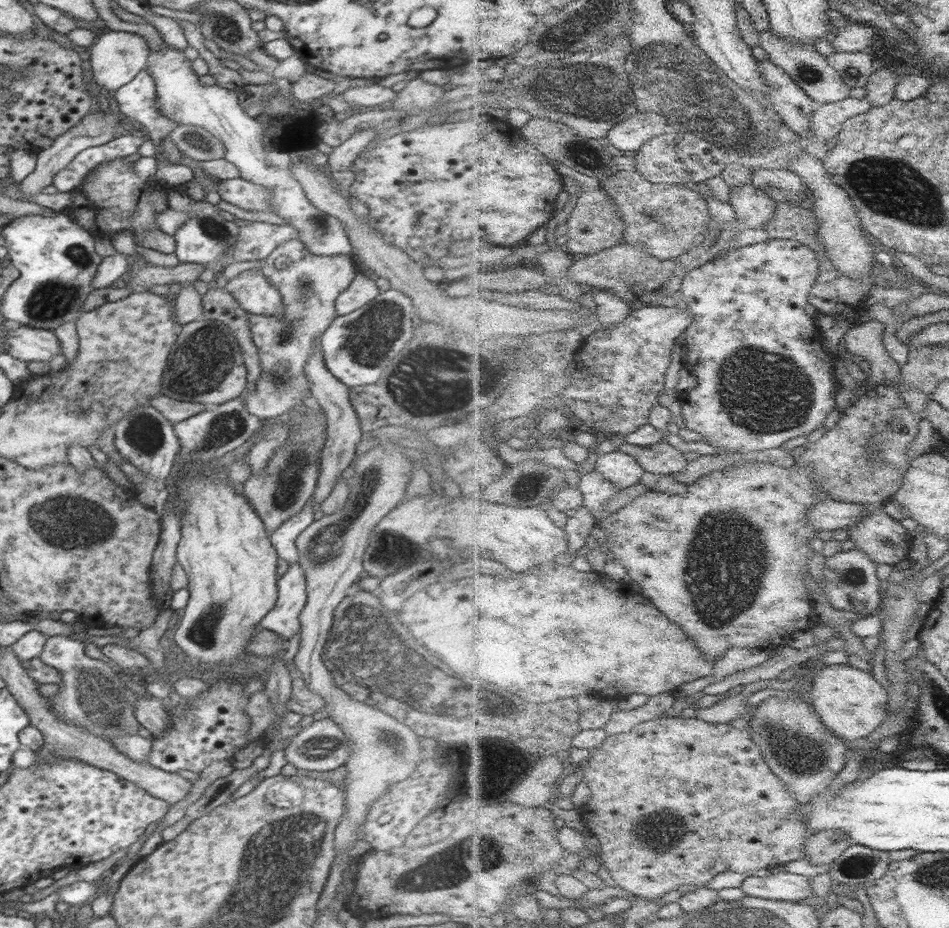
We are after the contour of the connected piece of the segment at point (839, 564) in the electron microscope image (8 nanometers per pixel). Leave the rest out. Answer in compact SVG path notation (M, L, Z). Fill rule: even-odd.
M860 548L840 551L825 560L825 570L820 573L825 577L819 585L824 588L836 608L858 611L862 615L870 614L884 606L886 600L882 598L882 580L878 576L878 564L879 562Z

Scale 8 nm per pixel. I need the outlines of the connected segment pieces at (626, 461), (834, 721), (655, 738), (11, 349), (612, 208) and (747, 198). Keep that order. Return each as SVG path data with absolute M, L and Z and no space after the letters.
M619 450L602 454L597 469L622 489L640 483L647 471L635 456Z
M836 664L835 666L823 666L820 674L814 679L815 686L810 689L814 698L814 705L821 719L843 738L849 740L860 740L874 734L884 720L889 717L891 696L888 690L874 678L870 672L864 672L860 668L854 668L850 664Z
M658 717L654 720L641 722L630 733L610 735L601 748L593 751L590 759L583 764L583 778L593 790L592 800L580 808L587 819L590 833L595 835L601 843L599 859L606 866L612 877L626 892L638 897L656 900L662 898L670 891L676 891L684 884L704 887L712 882L718 874L734 870L735 872L750 872L750 870L777 870L778 866L806 859L805 849L811 836L807 825L809 816L807 807L789 789L787 784L772 770L771 764L766 760L762 748L754 742L751 730L740 730L728 723L711 723L694 718Z
M21 326L16 330L7 330L5 334L5 352L26 362L49 362L63 352L62 345L54 330Z
M602 188L592 193L584 193L579 196L577 207L568 220L570 240L566 249L576 257L594 256L603 250L612 248L620 243L620 238L625 236L627 222L621 211L618 201Z
M754 182L731 189L729 196L730 202L737 210L737 218L743 225L764 228L778 214L779 202L766 191L756 187Z

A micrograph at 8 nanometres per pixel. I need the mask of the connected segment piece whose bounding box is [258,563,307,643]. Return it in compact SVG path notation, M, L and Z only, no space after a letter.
M292 563L285 567L277 580L276 605L264 616L258 627L278 634L283 643L287 642L301 631L298 617L306 604L304 569L298 563Z

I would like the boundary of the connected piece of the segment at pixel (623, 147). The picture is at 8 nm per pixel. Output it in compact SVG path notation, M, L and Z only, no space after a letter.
M653 112L638 113L616 128L608 136L611 144L620 151L640 152L652 139L669 131L668 122L663 116Z

